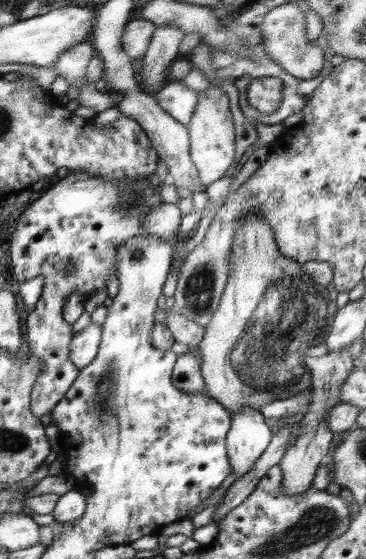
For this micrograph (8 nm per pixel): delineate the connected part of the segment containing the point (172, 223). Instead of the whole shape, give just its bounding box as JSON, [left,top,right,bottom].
[142,202,182,241]

